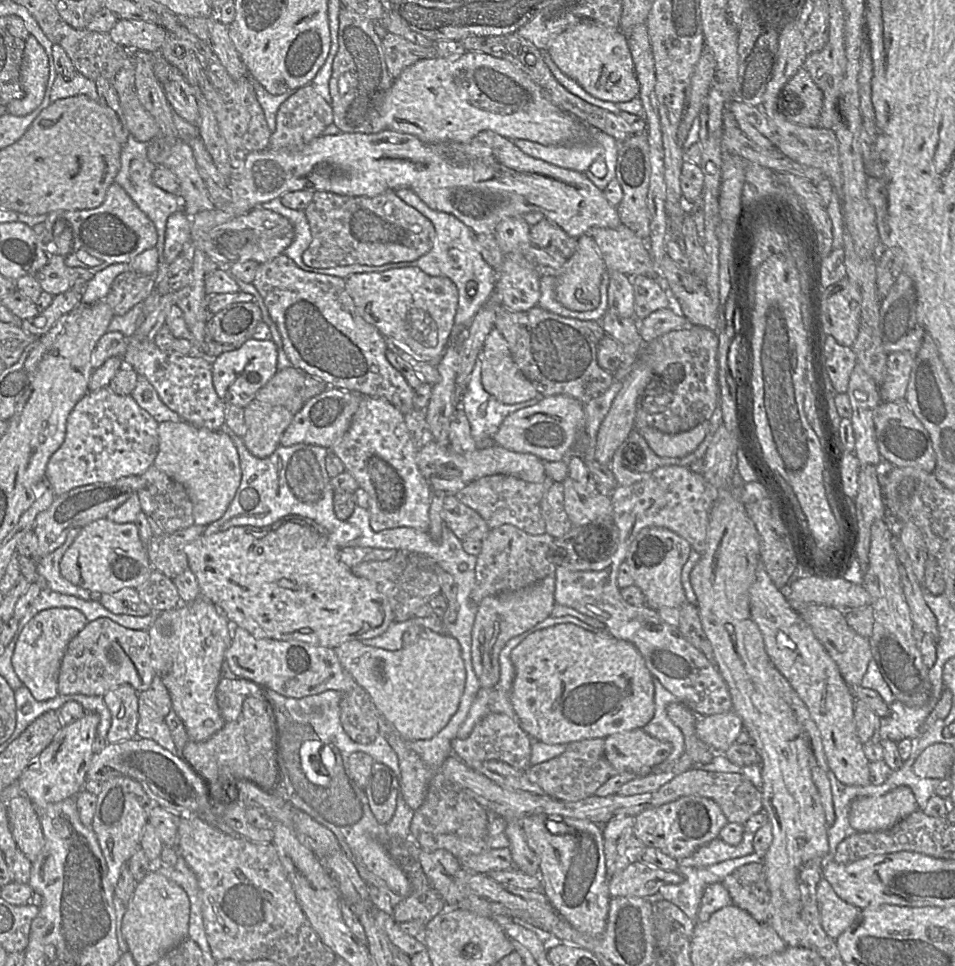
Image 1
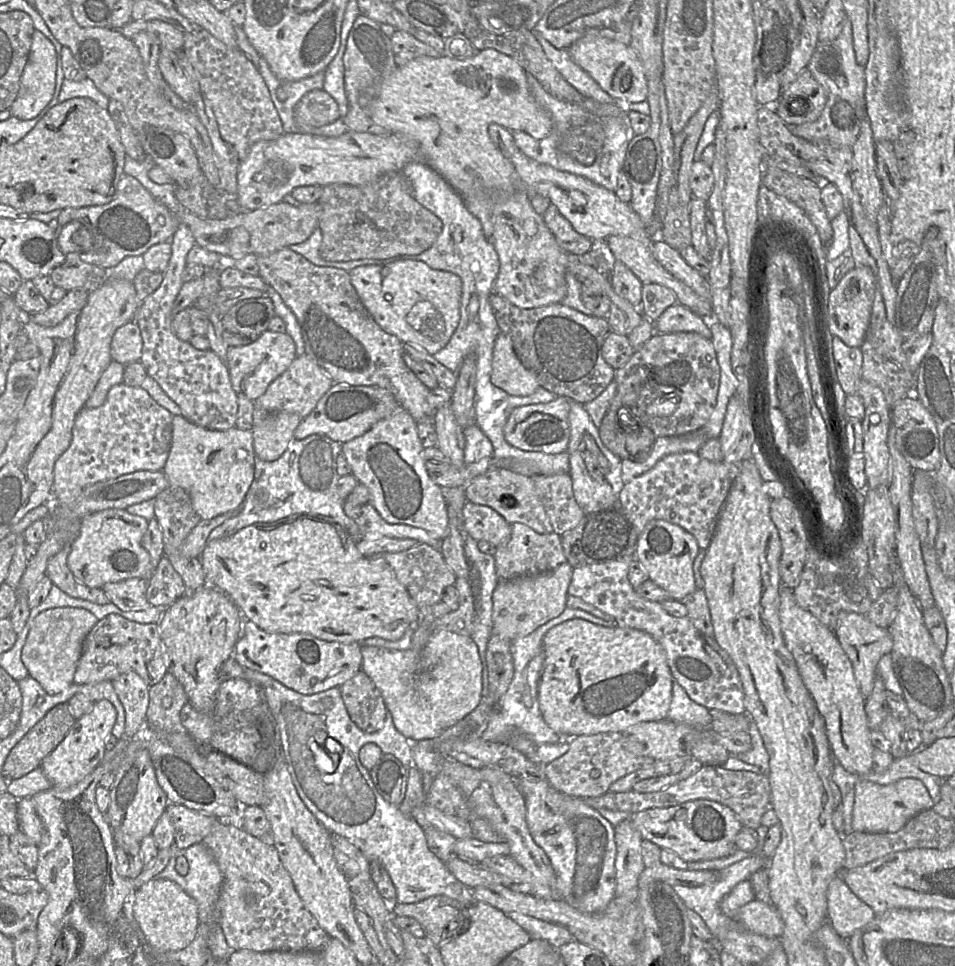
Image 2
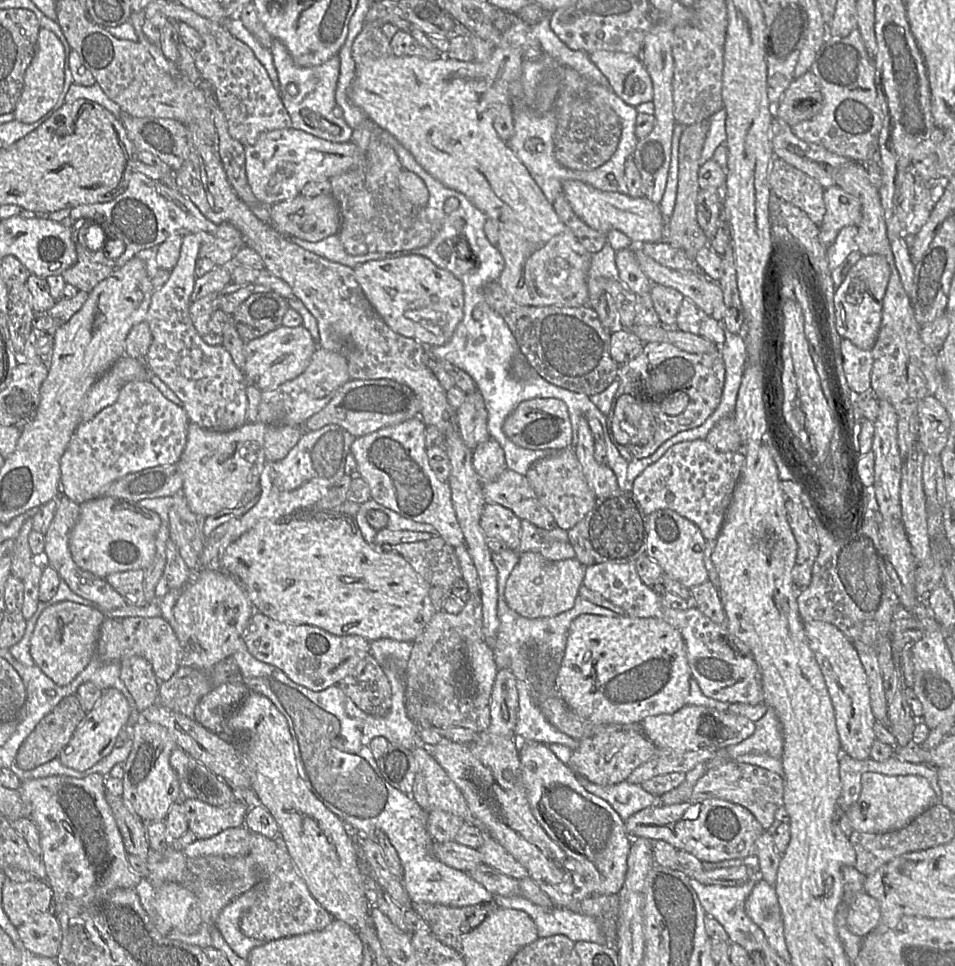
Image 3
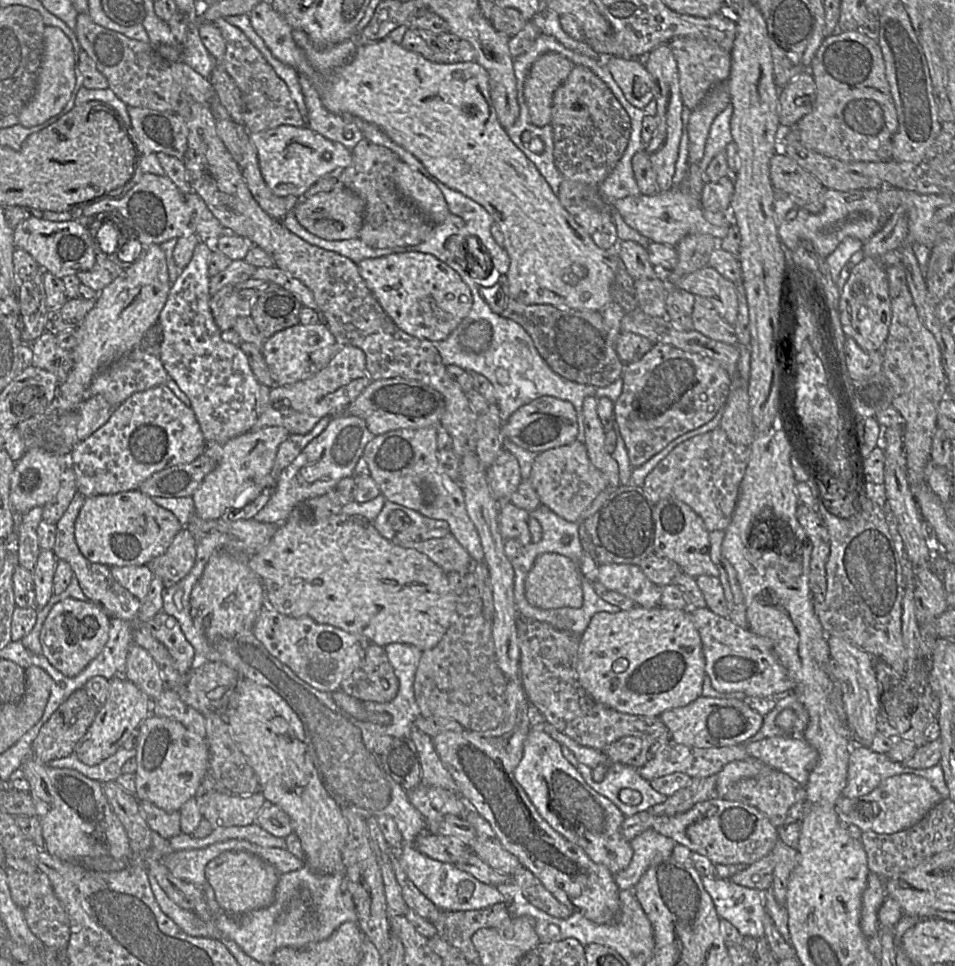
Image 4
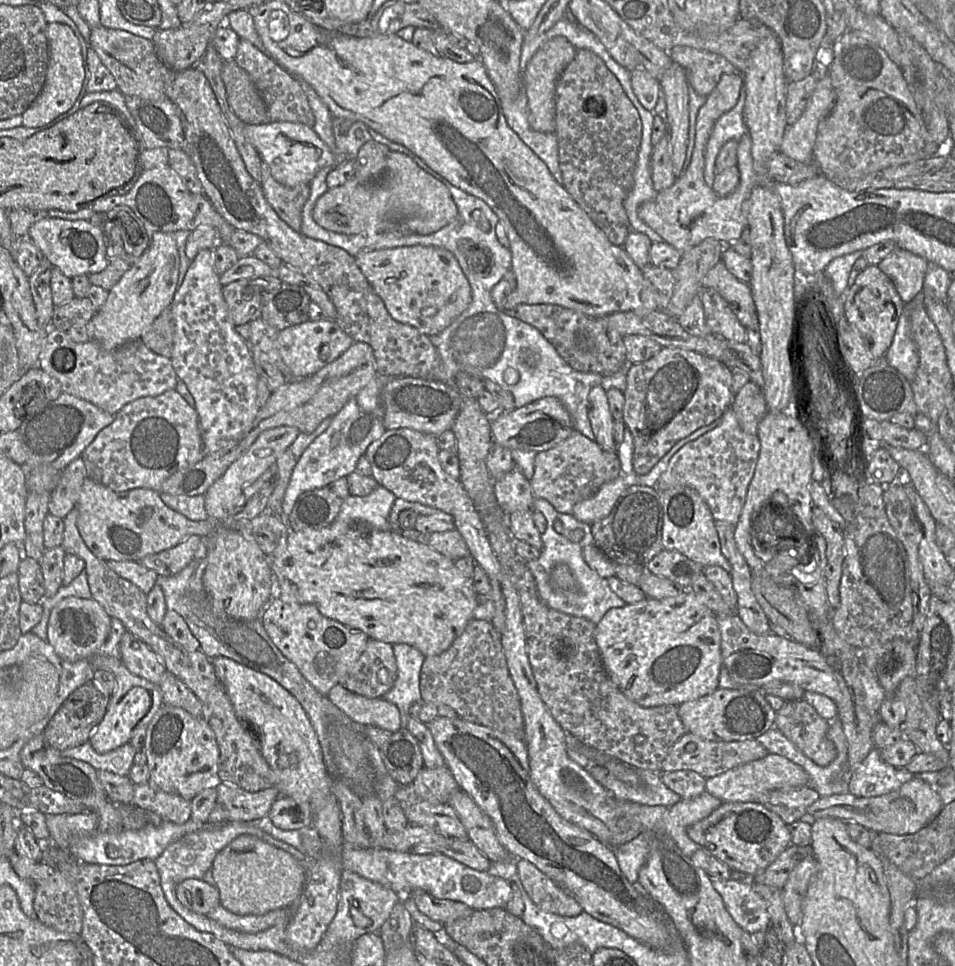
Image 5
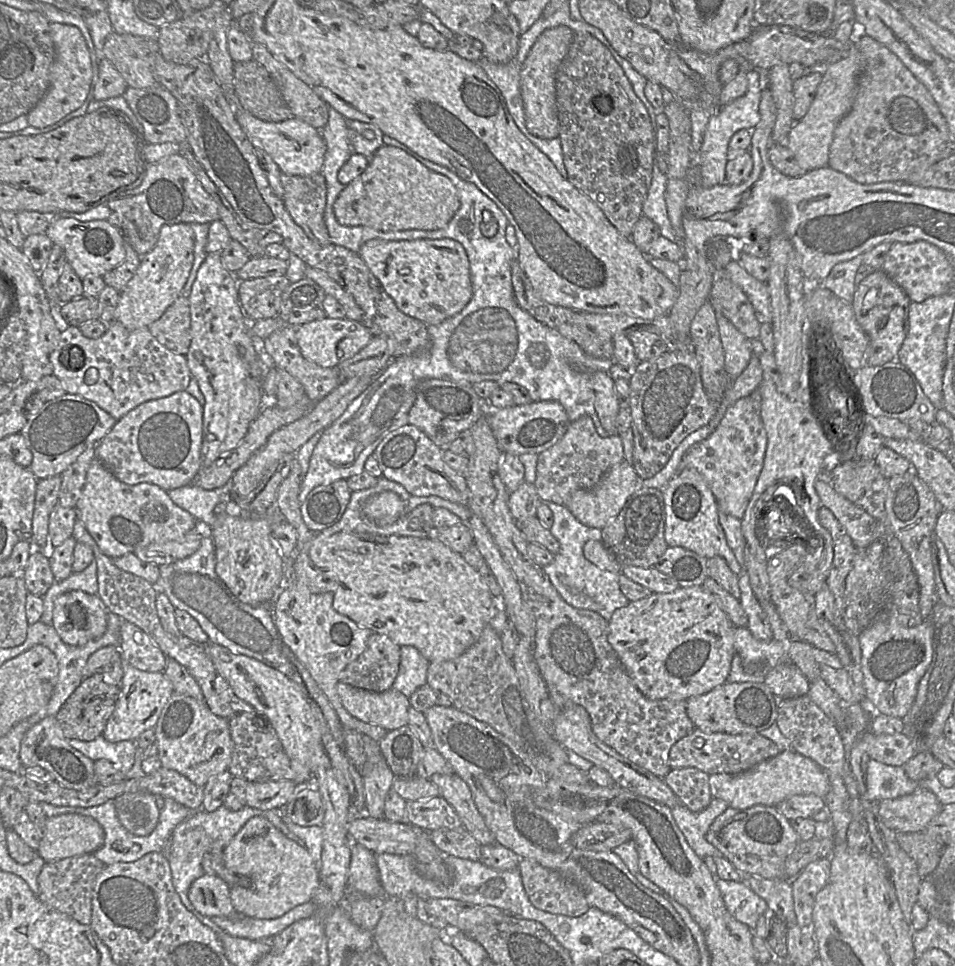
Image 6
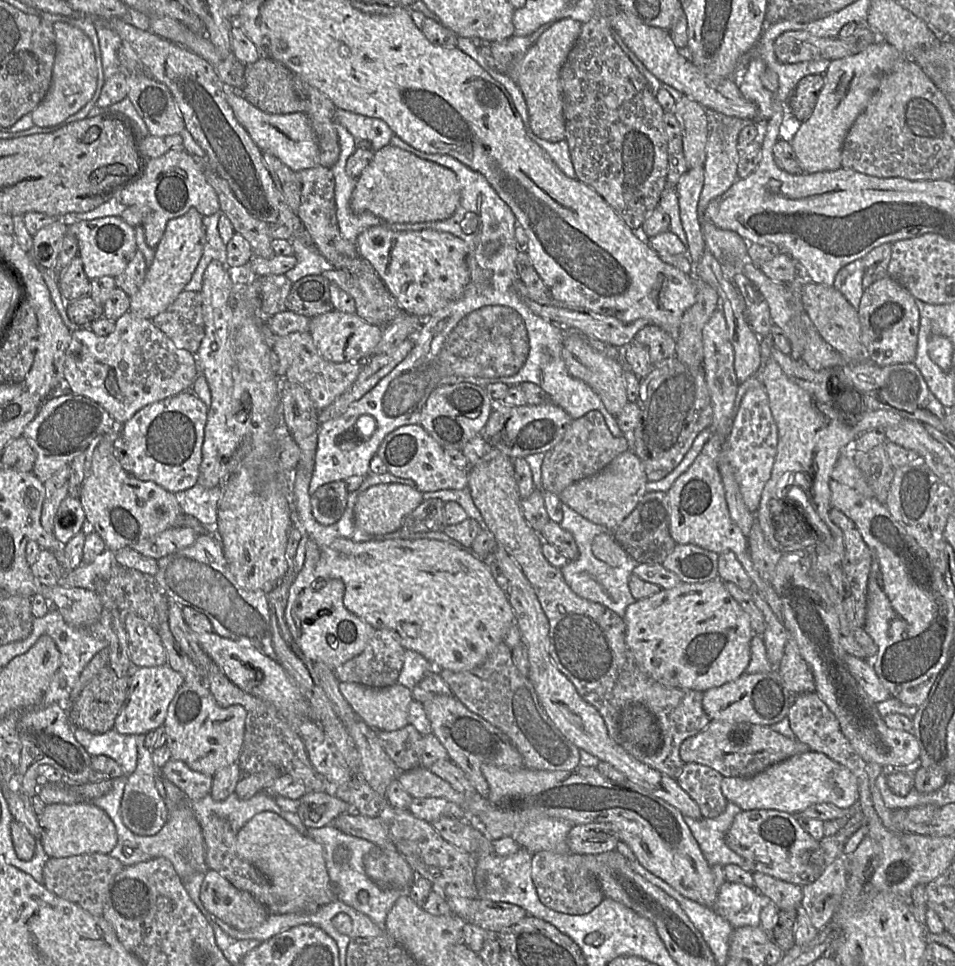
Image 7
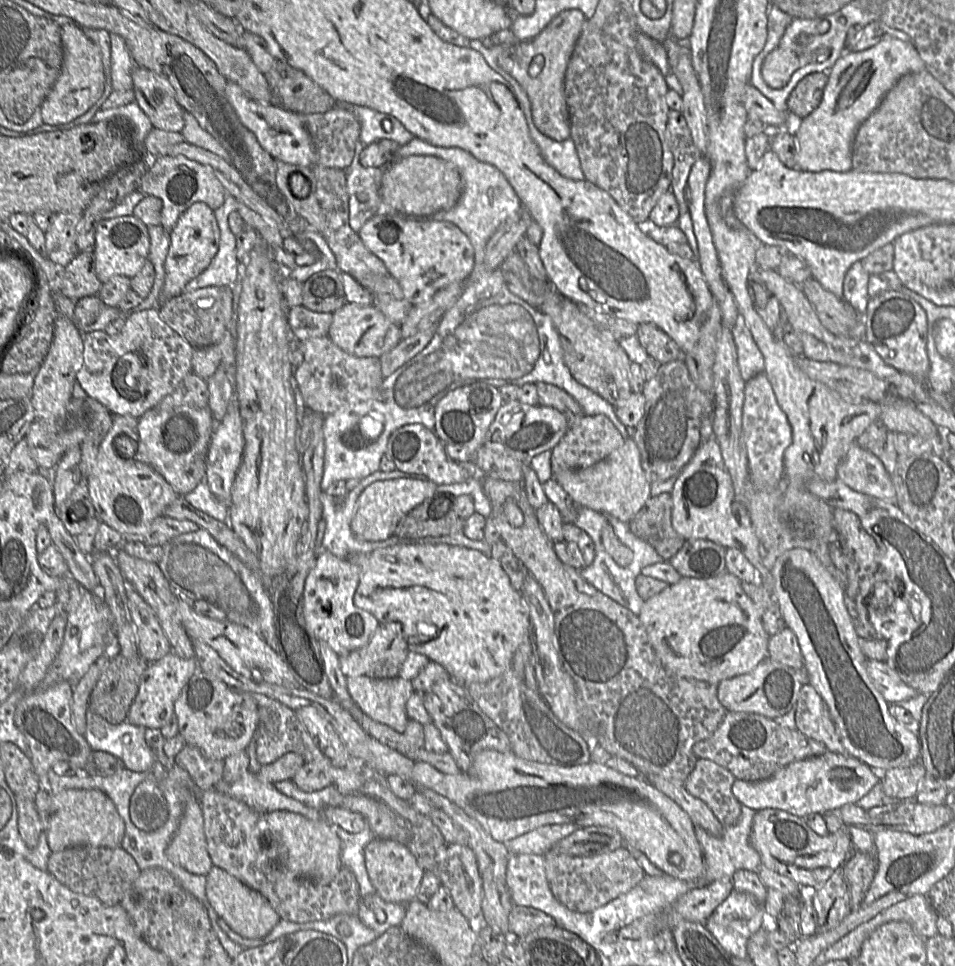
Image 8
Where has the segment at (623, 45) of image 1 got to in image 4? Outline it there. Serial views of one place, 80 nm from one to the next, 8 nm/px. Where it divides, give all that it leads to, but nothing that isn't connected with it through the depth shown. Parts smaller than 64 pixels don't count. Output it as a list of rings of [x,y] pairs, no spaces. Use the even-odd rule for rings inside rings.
[[[611,56],[606,65],[626,100],[633,106],[643,109],[655,99],[655,83],[641,60]]]

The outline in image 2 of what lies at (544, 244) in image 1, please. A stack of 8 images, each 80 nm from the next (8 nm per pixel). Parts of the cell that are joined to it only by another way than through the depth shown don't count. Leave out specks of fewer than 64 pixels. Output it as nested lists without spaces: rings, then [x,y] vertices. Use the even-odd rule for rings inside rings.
[[[549,205],[543,218],[545,225],[566,253],[583,255],[591,250],[594,240],[576,232],[571,223],[559,213],[555,205]]]

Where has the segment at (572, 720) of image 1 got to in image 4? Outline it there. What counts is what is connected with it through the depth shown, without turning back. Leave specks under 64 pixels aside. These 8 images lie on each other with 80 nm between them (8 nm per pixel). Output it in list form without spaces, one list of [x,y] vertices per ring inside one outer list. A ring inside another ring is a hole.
[[[634,606],[618,613],[599,612],[580,637],[578,681],[597,703],[630,715],[659,717],[702,696],[705,660],[689,609]]]

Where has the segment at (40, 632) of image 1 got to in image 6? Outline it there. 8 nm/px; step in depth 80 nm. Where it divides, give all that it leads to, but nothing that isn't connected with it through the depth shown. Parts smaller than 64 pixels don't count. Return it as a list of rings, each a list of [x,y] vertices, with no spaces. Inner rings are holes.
[[[73,590],[55,600],[51,625],[64,643],[82,646],[104,634],[107,612],[98,595]]]

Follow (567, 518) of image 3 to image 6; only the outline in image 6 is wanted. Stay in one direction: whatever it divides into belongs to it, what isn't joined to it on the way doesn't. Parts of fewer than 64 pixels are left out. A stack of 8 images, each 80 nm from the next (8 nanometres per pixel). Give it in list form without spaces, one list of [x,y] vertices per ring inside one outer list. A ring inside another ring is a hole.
[[[587,415],[570,422],[563,437],[537,456],[536,479],[533,485],[542,501],[562,506],[567,506],[568,501],[576,491],[594,487],[612,467],[624,461],[623,443],[620,436],[602,437],[597,432],[592,416]]]

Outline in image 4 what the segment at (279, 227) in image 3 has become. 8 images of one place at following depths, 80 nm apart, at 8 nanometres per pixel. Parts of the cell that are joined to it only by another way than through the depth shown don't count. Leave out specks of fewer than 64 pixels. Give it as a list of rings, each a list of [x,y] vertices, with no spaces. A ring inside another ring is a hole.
[[[341,188],[300,198],[292,212],[306,230],[325,240],[358,238],[364,219],[364,202],[358,195]]]

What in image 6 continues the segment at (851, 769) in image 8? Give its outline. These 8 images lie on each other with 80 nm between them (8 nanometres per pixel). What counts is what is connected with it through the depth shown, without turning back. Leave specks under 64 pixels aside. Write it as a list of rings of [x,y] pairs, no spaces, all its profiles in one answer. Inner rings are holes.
[[[791,750],[764,761],[740,774],[715,774],[709,778],[711,795],[725,801],[729,807],[748,809],[756,805],[775,807],[794,795],[814,794],[825,798],[830,791],[827,774],[813,760]]]

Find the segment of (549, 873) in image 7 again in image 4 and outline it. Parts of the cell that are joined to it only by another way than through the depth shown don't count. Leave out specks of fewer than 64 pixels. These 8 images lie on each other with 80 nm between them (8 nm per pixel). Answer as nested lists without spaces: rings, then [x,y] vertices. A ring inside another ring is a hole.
[[[523,865],[517,869],[512,878],[520,887],[524,897],[536,908],[561,919],[568,918],[573,913],[571,909],[561,904],[541,881]]]

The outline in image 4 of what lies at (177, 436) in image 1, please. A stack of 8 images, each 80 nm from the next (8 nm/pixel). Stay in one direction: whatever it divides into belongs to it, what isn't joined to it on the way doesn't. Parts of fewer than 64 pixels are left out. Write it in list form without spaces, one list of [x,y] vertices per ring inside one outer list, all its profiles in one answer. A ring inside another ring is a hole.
[[[270,426],[246,432],[224,444],[205,442],[204,455],[216,459],[218,464],[191,496],[195,514],[203,520],[219,519],[227,509],[241,507],[241,498],[245,499],[246,503],[259,496],[265,489],[262,481],[274,465],[279,445],[290,435],[285,428]]]

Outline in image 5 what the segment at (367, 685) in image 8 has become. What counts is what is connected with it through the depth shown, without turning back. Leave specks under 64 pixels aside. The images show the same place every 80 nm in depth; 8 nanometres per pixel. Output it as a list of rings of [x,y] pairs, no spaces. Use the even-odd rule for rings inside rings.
[[[340,683],[332,687],[328,697],[355,722],[376,726],[392,733],[402,728],[398,707],[383,697],[367,698],[347,690]]]

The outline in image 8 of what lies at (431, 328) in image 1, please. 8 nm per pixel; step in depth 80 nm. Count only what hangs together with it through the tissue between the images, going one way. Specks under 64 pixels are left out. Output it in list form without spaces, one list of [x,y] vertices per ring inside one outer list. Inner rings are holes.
[[[384,213],[367,220],[358,234],[365,247],[383,261],[389,274],[398,281],[412,306],[427,302],[435,293],[452,283],[465,282],[475,265],[474,248],[469,238],[450,222],[419,221],[396,213]]]

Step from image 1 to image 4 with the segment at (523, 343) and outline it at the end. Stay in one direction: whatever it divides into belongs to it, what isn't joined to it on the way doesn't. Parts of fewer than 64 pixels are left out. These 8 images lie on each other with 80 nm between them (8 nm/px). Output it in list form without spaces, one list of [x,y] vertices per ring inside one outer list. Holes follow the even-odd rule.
[[[506,275],[491,287],[481,287],[480,294],[494,313],[525,329],[543,361],[562,378],[599,388],[609,386],[621,377],[625,364],[609,340],[600,312],[519,303],[510,298]]]

